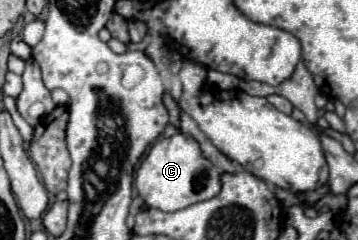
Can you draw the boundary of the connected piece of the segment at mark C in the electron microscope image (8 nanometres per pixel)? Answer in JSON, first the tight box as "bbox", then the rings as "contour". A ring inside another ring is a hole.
{"bbox":[136,132,222,212],"contour":[[[178,132],[152,144],[148,156],[136,170],[136,190],[148,206],[162,212],[176,212],[190,204],[216,196],[216,192],[220,192],[220,176],[222,172],[210,160],[206,160],[200,144],[192,136]]]}

